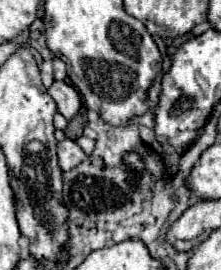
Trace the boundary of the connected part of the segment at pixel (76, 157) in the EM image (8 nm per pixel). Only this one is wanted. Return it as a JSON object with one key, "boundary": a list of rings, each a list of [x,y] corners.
{"boundary":[[[64,139],[58,143],[58,165],[62,171],[70,171],[72,167],[82,163],[84,159],[86,159],[86,153],[78,147],[76,141]]]}

